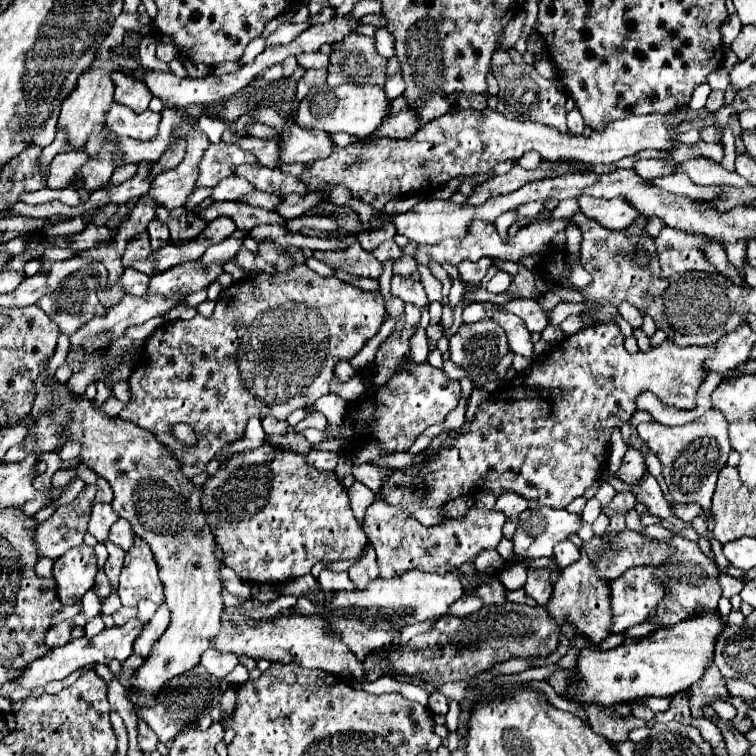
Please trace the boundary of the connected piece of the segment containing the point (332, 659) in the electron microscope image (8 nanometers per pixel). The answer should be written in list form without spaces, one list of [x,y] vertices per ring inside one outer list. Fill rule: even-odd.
[[[227,615],[221,619],[221,631],[211,639],[211,647],[221,653],[233,653],[237,657],[247,655],[253,659],[267,659],[267,661],[279,661],[279,663],[299,663],[307,669],[323,669],[331,671],[333,675],[339,675],[341,671],[351,671],[357,679],[363,677],[363,663],[357,661],[339,639],[333,635],[327,635],[323,631],[323,619],[319,617],[283,617],[277,615],[271,621],[261,621],[257,627],[237,627]]]

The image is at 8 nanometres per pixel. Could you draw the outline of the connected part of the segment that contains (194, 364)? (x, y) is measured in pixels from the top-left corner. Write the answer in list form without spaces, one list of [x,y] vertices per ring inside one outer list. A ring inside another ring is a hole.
[[[297,263],[295,267],[291,267],[287,273],[283,275],[269,275],[269,273],[257,273],[255,277],[249,277],[249,281],[241,281],[241,283],[235,283],[231,287],[227,287],[223,293],[221,293],[221,299],[217,301],[217,307],[213,311],[211,317],[203,317],[203,315],[195,315],[193,319],[189,321],[167,321],[163,323],[161,327],[157,327],[153,331],[153,335],[145,341],[143,345],[143,353],[139,353],[139,359],[135,363],[135,369],[129,377],[129,389],[131,389],[131,403],[125,405],[123,413],[119,417],[139,425],[141,429],[147,429],[151,431],[179,461],[179,467],[181,467],[181,473],[185,477],[195,477],[199,473],[203,473],[205,465],[215,457],[215,453],[237,441],[239,435],[243,435],[245,431],[245,425],[251,417],[267,417],[267,415],[273,415],[275,419],[285,419],[287,415],[291,415],[295,409],[301,409],[301,403],[309,401],[309,403],[315,403],[319,397],[327,395],[329,393],[329,381],[333,377],[333,367],[335,363],[339,361],[349,361],[353,355],[357,355],[361,351],[361,347],[379,333],[383,321],[387,319],[387,305],[385,305],[385,299],[381,295],[381,291],[363,291],[351,283],[345,283],[337,277],[319,277],[315,271],[311,271],[305,263]],[[175,423],[187,423],[193,427],[193,431],[197,433],[197,447],[195,449],[187,449],[187,447],[181,447],[175,437],[169,433],[169,425],[175,425]]]

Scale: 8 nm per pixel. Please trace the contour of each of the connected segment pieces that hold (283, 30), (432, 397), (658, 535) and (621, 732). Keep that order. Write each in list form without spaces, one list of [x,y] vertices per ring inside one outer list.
[[[281,23],[281,25],[277,27],[277,31],[267,37],[267,47],[291,43],[291,41],[293,41],[297,35],[301,35],[307,27],[309,27],[309,23],[301,23],[301,25],[295,25],[295,23]]]
[[[405,305],[405,327],[401,331],[393,331],[389,339],[381,343],[371,371],[365,377],[365,393],[349,403],[351,407],[347,407],[337,431],[331,431],[331,425],[325,427],[327,439],[343,439],[345,443],[357,445],[361,439],[369,437],[379,441],[385,453],[409,451],[427,427],[441,423],[445,415],[457,407],[461,399],[459,381],[455,381],[455,387],[447,387],[451,381],[443,375],[443,371],[437,371],[427,361],[413,363],[409,359],[409,341],[415,335],[419,317],[421,311],[415,305]]]
[[[654,524],[646,527],[646,529],[642,531],[642,534],[645,534],[648,537],[658,539],[658,540],[670,539],[671,537],[675,536],[674,533],[671,533],[666,529],[663,529],[663,527],[661,527],[658,524]]]
[[[587,705],[585,711],[587,711],[587,715],[589,715],[591,729],[593,729],[595,733],[603,735],[605,739],[613,741],[613,743],[627,739],[627,733],[629,733],[631,729],[635,729],[635,727],[645,727],[645,721],[641,721],[641,719],[637,719],[637,717],[627,717],[627,719],[615,717],[611,707]]]

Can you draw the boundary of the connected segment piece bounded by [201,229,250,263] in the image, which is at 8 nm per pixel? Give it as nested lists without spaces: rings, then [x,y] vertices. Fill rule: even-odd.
[[[237,229],[237,231],[235,231],[231,237],[227,237],[225,241],[221,241],[221,243],[217,243],[217,245],[211,245],[201,259],[207,261],[207,263],[211,263],[211,261],[215,261],[215,259],[233,259],[233,255],[241,249],[245,237],[249,236],[249,234],[249,230]]]

